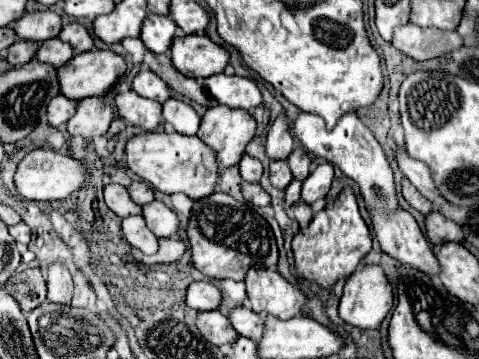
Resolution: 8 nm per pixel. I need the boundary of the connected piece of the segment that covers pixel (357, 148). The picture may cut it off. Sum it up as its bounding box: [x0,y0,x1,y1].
[292,112,398,212]

